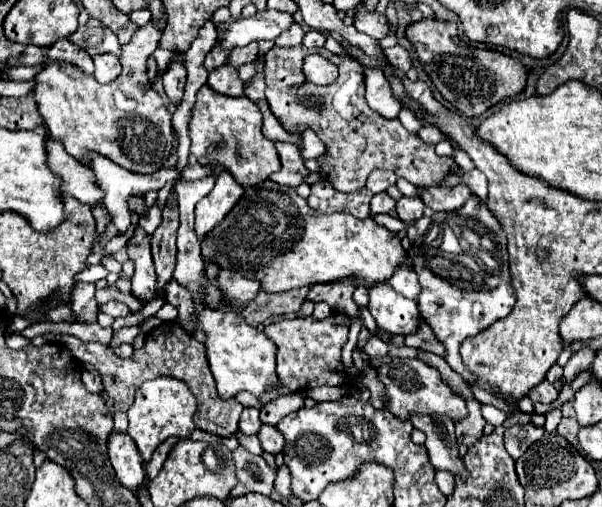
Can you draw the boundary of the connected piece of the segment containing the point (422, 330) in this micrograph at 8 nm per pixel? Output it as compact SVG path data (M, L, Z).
M426 322L420 324L418 334L406 336L406 346L418 348L418 350L426 350L426 352L432 352L432 354L436 354L436 356L440 356L440 358L446 358L446 348L444 348L444 344L440 344L440 342L436 340L436 336L432 334L432 330L430 330L430 326L428 326Z

